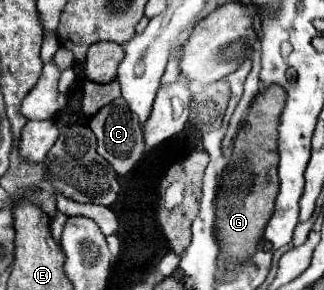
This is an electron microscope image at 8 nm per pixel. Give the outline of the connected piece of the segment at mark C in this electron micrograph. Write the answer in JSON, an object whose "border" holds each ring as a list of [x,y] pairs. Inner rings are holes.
{"border":[[[116,98],[114,102],[100,108],[90,120],[90,130],[98,138],[98,154],[102,154],[102,158],[106,158],[114,166],[114,170],[122,176],[128,174],[136,166],[136,162],[142,158],[142,154],[146,152],[144,134],[142,134],[138,116],[128,108],[124,98]]]}

